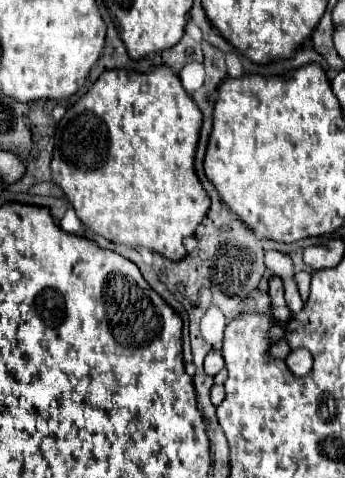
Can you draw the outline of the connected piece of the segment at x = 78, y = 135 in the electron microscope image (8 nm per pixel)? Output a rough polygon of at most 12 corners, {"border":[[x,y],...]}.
{"border":[[106,71],[52,181],[112,243],[186,255],[210,209],[178,75]]}

